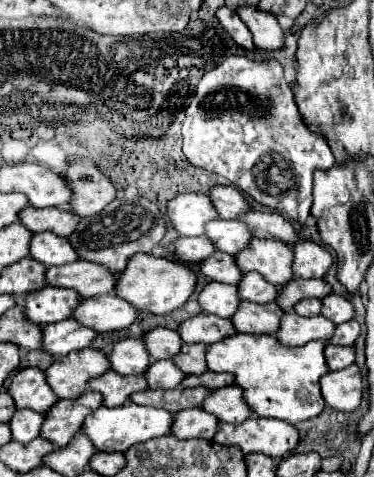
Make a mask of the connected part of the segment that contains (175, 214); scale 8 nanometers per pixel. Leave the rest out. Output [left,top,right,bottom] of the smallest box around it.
[165,193,217,235]

